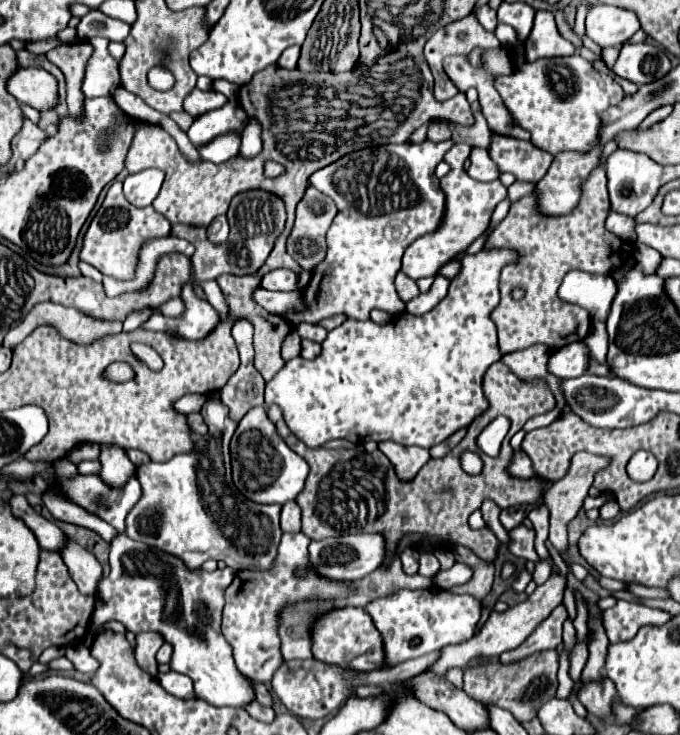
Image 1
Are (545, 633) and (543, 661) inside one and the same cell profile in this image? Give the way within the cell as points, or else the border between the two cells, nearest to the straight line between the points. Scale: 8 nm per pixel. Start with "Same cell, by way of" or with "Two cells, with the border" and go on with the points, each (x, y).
Two cells, with the border (498, 660), (502, 664), (515, 664), (536, 652), (556, 650)

